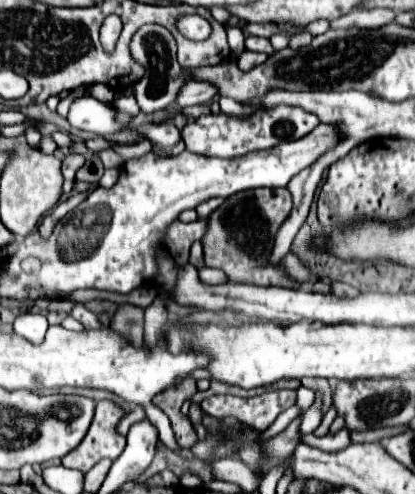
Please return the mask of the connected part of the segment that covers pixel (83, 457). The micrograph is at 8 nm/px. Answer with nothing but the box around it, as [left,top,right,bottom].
[62,401,126,471]

